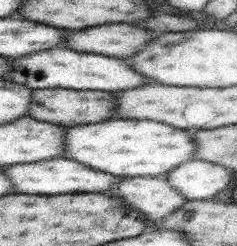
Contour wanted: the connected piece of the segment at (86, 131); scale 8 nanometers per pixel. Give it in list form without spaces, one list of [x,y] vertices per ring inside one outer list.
[[[117,117],[101,120],[95,124],[75,124],[67,127],[63,135],[63,157],[77,160],[79,164],[85,164],[97,172],[107,172],[113,176],[121,177],[159,177],[171,172],[179,164],[193,158],[197,144],[193,144],[193,136],[190,131],[175,128],[173,125],[161,124],[152,120],[123,120]]]

